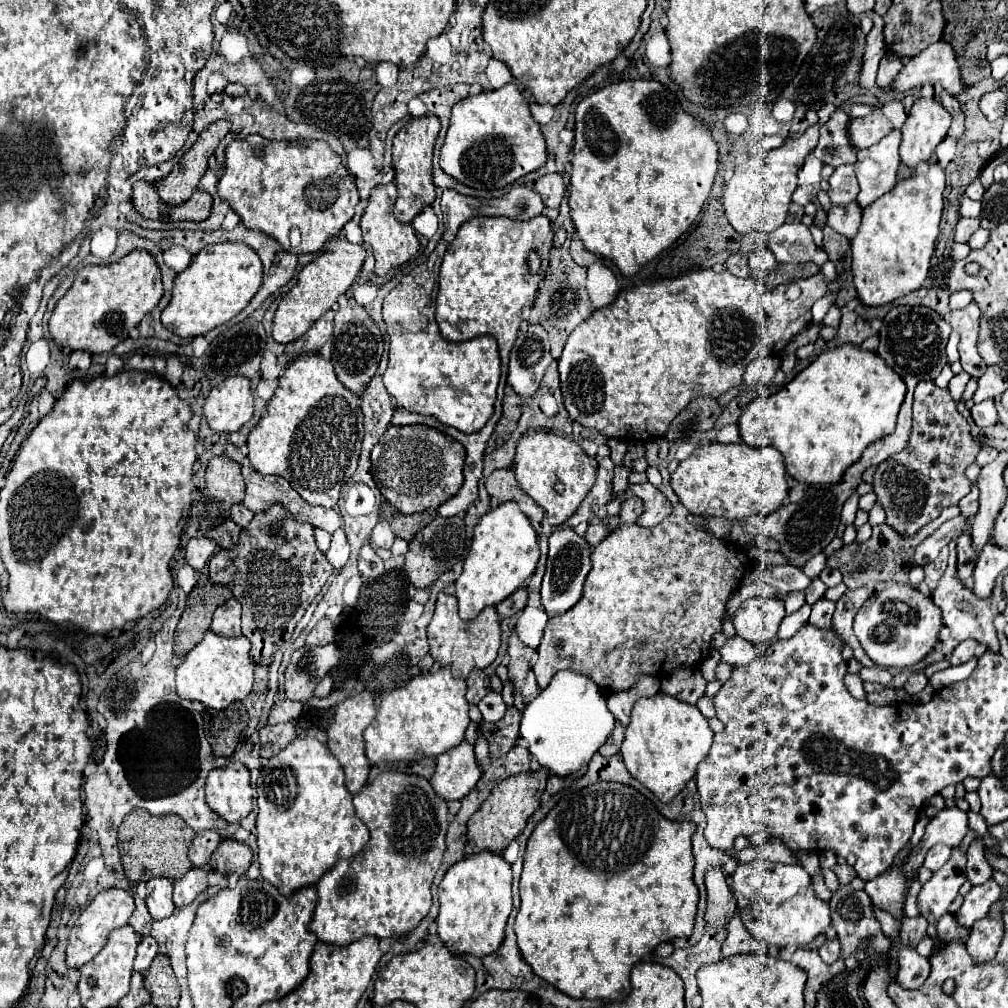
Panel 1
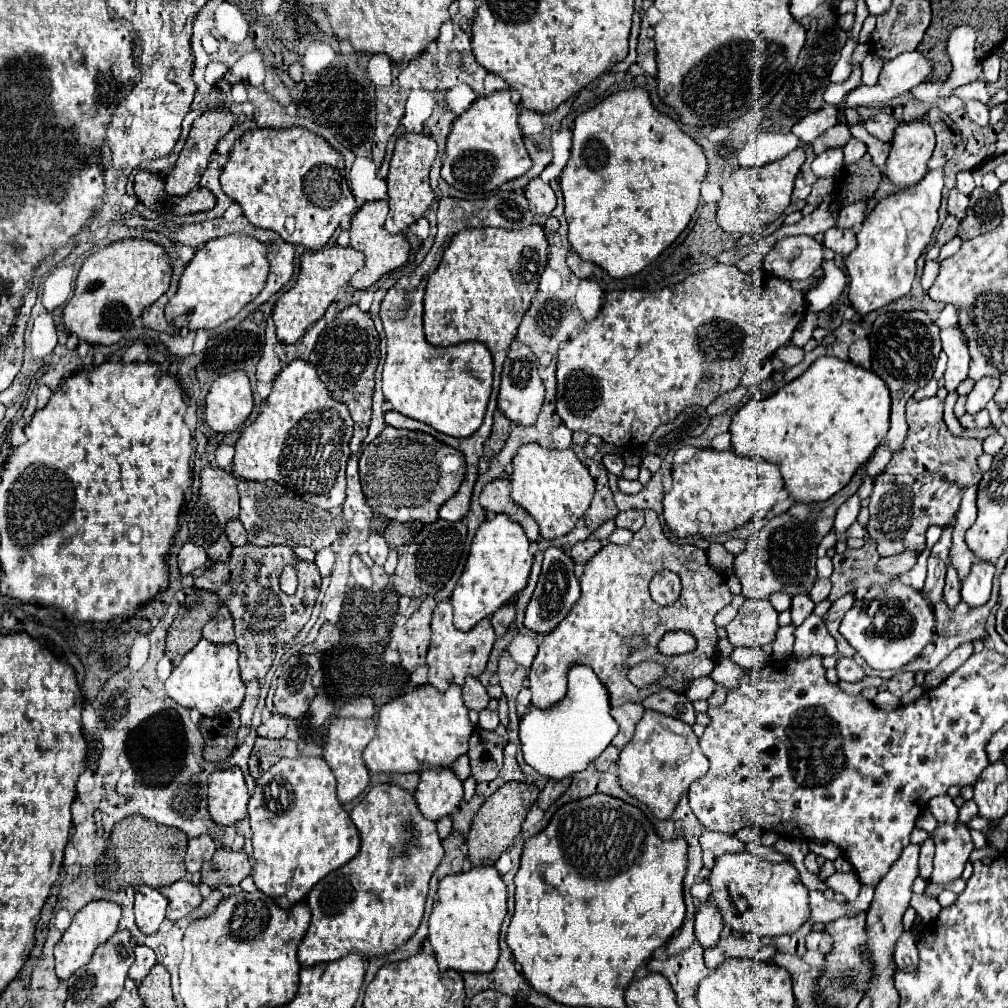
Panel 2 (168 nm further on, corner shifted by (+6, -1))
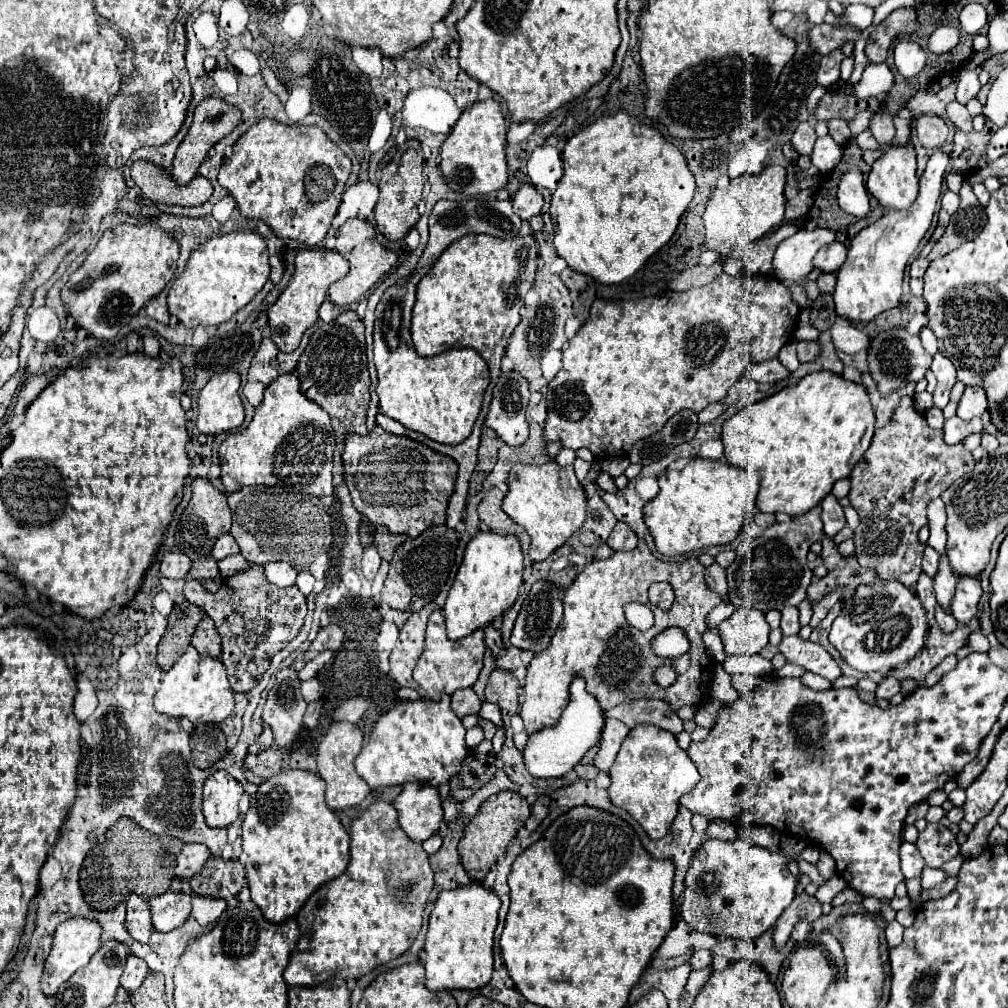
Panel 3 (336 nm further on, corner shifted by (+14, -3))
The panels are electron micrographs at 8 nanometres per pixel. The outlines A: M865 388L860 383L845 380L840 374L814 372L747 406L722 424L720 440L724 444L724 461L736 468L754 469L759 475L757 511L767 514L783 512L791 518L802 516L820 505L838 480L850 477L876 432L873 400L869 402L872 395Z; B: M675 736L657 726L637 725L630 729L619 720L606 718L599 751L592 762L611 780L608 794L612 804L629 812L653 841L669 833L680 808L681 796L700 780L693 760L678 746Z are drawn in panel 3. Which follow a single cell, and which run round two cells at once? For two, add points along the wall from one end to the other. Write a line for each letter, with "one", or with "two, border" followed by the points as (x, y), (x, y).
A: one
B: two, border (630, 729), (620, 743), (616, 758), (612, 762), (608, 773)

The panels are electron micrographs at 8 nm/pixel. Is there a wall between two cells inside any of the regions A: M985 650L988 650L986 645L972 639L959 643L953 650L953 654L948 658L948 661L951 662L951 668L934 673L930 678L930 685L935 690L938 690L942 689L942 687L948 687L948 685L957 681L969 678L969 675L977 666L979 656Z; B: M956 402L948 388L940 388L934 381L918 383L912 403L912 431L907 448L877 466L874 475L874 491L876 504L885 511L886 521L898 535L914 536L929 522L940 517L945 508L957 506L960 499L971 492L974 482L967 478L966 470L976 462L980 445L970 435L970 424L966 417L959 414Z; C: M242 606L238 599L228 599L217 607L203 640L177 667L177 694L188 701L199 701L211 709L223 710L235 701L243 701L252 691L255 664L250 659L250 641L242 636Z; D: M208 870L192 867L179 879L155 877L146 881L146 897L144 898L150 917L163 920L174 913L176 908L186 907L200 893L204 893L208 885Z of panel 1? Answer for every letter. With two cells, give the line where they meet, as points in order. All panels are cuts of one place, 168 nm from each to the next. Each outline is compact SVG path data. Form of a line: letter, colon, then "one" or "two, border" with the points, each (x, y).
A: two, border (980, 644), (975, 649), (974, 655), (965, 663), (951, 666)
B: one
C: two, border (209, 630), (223, 636), (241, 636)
D: two, border (174, 880), (172, 883), (172, 903), (176, 907)

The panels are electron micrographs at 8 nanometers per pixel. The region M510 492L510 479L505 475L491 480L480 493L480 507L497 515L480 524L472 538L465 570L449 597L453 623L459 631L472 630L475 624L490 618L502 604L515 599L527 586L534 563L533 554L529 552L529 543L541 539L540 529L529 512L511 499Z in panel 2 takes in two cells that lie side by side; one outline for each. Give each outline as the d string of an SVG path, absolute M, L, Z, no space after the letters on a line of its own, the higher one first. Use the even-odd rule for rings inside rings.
M508 476L493 479L483 487L480 493L480 507L486 511L495 512L495 514L507 514L525 529L530 542L539 541L541 537L537 522L530 516L529 512L511 499L510 492L511 484Z
M505 513L485 519L472 539L465 570L449 597L454 626L464 632L472 630L480 620L490 618L502 604L515 599L527 586L534 563L525 529Z

